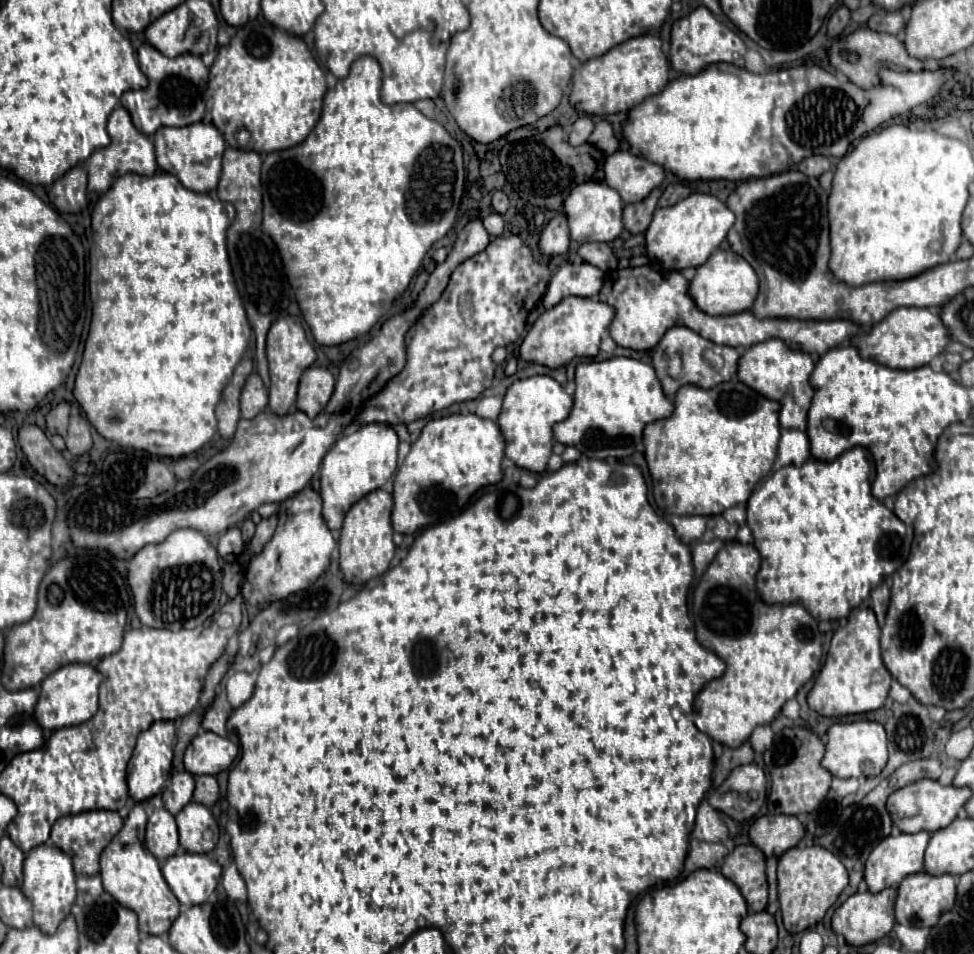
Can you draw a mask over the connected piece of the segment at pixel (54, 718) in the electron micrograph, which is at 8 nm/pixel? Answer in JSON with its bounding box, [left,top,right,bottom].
[36,662,104,730]

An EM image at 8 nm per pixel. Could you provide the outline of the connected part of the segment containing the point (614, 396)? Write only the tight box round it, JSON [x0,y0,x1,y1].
[554,358,672,458]

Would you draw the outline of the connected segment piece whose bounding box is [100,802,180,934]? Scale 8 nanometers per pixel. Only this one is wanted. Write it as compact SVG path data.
M138 802L128 818L124 820L124 828L112 838L112 842L102 850L100 856L100 876L108 894L114 896L116 902L134 910L138 914L140 930L146 934L164 934L170 930L172 922L180 914L180 902L164 882L158 860L144 848L140 834L144 834L148 812L148 802Z

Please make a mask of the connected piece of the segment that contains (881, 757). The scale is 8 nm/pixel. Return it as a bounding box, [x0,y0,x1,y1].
[822,720,888,778]

